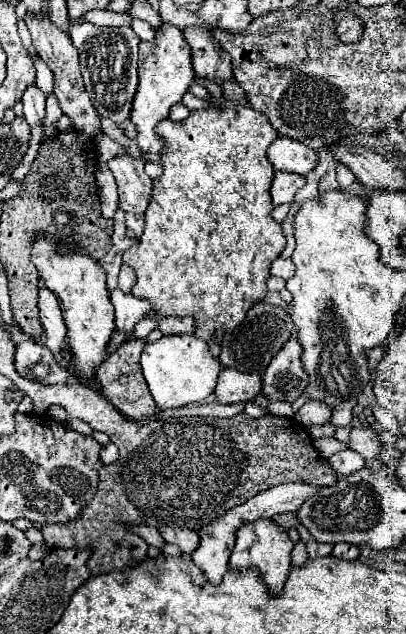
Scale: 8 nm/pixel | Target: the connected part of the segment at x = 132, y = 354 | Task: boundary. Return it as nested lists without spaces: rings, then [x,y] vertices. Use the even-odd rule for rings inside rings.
[[[138,338],[122,342],[116,348],[116,352],[100,364],[100,372],[96,372],[98,380],[102,382],[102,394],[106,396],[106,400],[110,400],[116,406],[116,410],[130,420],[148,420],[158,410],[154,404],[154,398],[146,388],[146,382],[140,370],[140,354],[144,346],[146,346],[146,340],[138,340]]]

